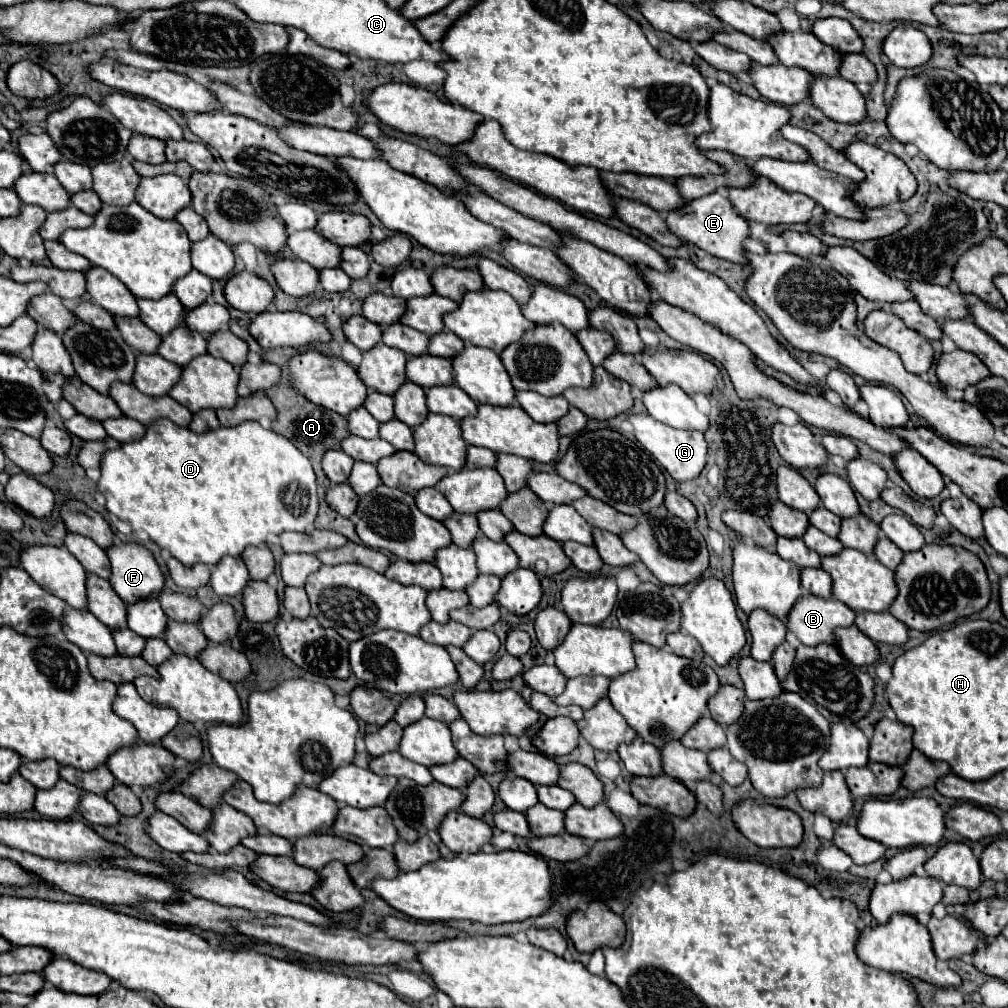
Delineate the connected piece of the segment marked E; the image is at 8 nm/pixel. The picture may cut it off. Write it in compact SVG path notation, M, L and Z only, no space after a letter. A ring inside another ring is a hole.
M718 192L696 198L692 202L688 202L680 210L668 212L666 220L668 220L668 228L676 236L680 236L686 242L692 242L692 244L700 246L708 254L712 254L716 258L736 262L736 264L746 264L748 262L746 260L744 240L750 238L750 226L748 226L748 222L744 218L740 218L740 214L734 214L734 208L732 208L730 200L720 196Z

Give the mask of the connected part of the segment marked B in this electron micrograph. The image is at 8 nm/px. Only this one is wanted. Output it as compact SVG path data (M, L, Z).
M804 594L796 600L796 606L792 606L784 624L806 646L816 646L822 642L834 644L834 628L852 626L854 612L834 598Z

